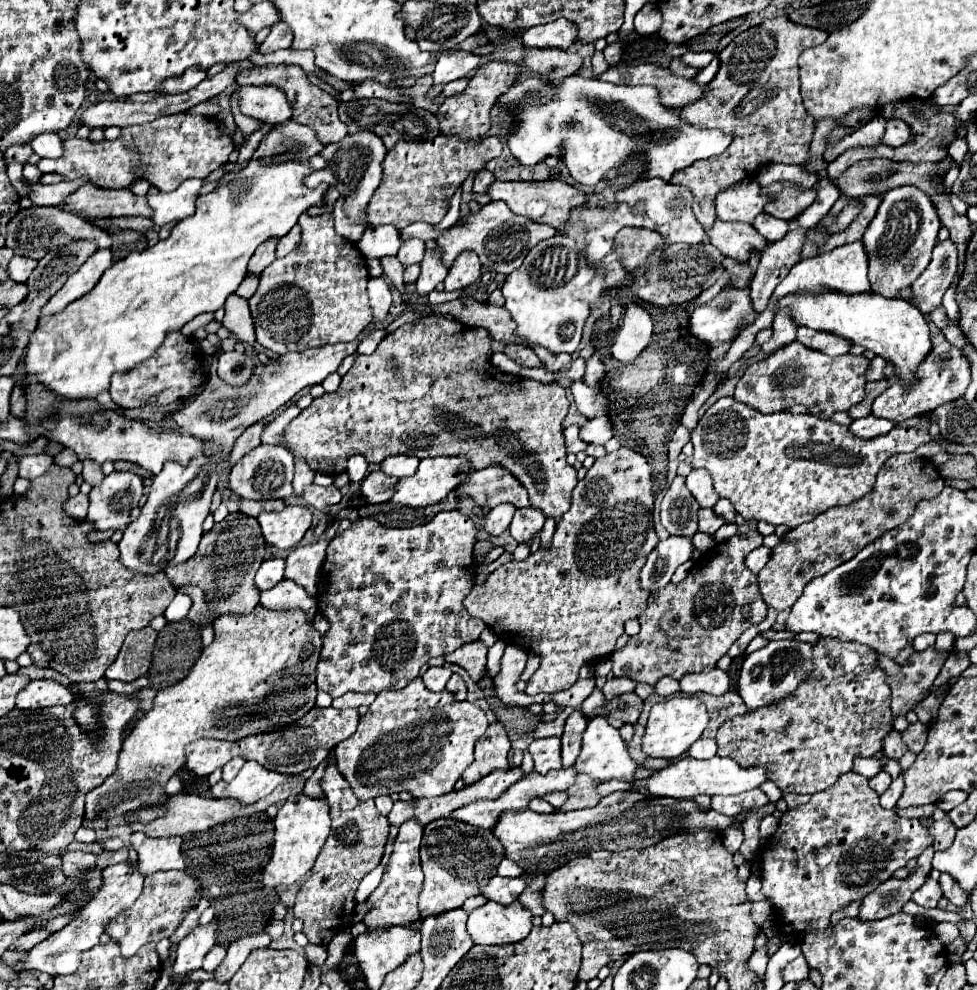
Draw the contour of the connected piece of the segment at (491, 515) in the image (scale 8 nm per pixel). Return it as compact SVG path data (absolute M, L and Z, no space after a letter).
M502 503L502 505L494 507L492 511L488 511L488 515L484 517L484 527L482 529L484 529L486 535L498 537L510 527L512 517L514 517L514 507L508 505L508 503Z

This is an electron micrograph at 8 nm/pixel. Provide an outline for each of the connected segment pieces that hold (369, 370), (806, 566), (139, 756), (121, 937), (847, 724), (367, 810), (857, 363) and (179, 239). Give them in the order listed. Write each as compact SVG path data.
M424 317L418 323L404 323L386 335L372 355L356 355L356 363L342 377L336 393L314 399L286 429L292 453L304 457L312 471L340 475L350 455L362 455L368 463L382 463L388 455L416 455L418 459L438 455L466 455L472 469L502 463L526 489L530 503L546 517L560 519L568 511L576 469L566 463L562 421L568 413L566 391L556 381L540 383L502 373L490 363L492 339L486 329L470 329L446 317Z
M916 453L892 455L876 475L876 483L868 495L848 507L828 509L814 521L790 529L780 539L780 543L772 549L770 561L758 573L758 585L766 605L778 611L790 609L802 595L802 589L808 581L826 575L834 567L850 561L868 543L908 521L916 509L916 501L932 499L940 495L942 489L944 479L932 459L918 457Z
M258 605L250 615L220 615L214 621L216 637L208 645L188 677L172 687L156 693L154 707L146 711L134 731L124 739L118 769L106 781L86 795L86 819L112 819L136 811L146 805L166 801L164 785L184 765L184 745L190 741L212 737L222 741L238 741L242 737L274 731L296 723L316 703L316 663L322 649L322 637L308 621L302 609L272 611Z
M186 871L152 873L146 877L144 891L136 899L136 903L132 907L124 909L124 913L120 913L120 917L116 917L116 921L112 921L112 925L108 925L108 935L112 939L120 941L124 957L132 957L144 943L148 943L148 941L158 943L160 939L172 937L172 933L184 921L186 911L196 907L200 903L200 899L202 899L200 885L196 883L196 879L190 873L186 873Z
M822 637L814 645L814 663L816 669L812 677L798 687L794 697L788 697L778 705L760 707L744 717L734 717L726 721L716 735L720 757L736 759L742 767L766 767L770 779L784 791L784 795L814 795L832 787L840 775L852 769L854 757L874 757L880 753L886 733L892 731L890 687L886 683L886 673L878 667L874 649L858 643L842 643L838 639Z
M336 765L326 767L322 777L322 791L330 801L332 831L294 903L294 915L304 921L302 933L314 945L328 945L334 935L350 927L342 923L350 923L350 917L354 915L358 883L366 873L378 867L390 833L388 819L374 807L374 801L358 801Z
M794 341L778 349L768 359L752 363L740 377L734 399L750 405L760 413L786 411L788 407L800 403L808 409L810 415L820 419L830 419L836 411L848 411L866 397L866 371L870 361L864 355L838 355L830 357L826 353L814 351L800 341Z
M284 121L276 125L260 143L252 161L240 171L240 175L226 185L216 187L208 195L200 195L196 201L196 213L176 223L168 239L158 241L154 247L144 251L132 251L126 259L106 269L98 285L84 297L72 301L66 309L40 319L36 331L30 335L26 351L28 355L24 369L28 377L36 375L38 381L62 397L94 399L102 389L110 387L110 377L114 371L124 373L134 365L150 359L162 345L166 333L182 329L200 313L214 313L220 309L226 297L232 295L246 277L246 265L264 241L284 237L298 223L298 217L306 209L326 205L326 191L330 185L318 185L314 189L304 185L304 177L328 167L326 159L308 157L320 153L322 149L324 145L312 127L300 125L296 121Z

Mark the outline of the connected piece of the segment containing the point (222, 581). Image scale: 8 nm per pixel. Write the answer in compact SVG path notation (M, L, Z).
M230 513L224 521L216 523L208 533L204 533L196 555L182 565L168 567L166 577L172 581L174 587L198 585L204 591L216 595L226 595L228 587L232 595L236 595L236 591L240 591L242 587L242 595L244 595L254 579L254 573L264 561L264 549L266 549L266 541L264 535L260 533L258 521L242 513Z

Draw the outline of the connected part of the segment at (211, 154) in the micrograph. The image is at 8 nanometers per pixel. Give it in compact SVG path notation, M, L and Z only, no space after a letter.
M188 113L160 117L152 125L122 129L120 137L94 143L90 139L64 139L64 153L58 159L40 159L40 173L58 173L64 181L86 179L100 189L126 189L134 181L146 179L160 191L174 191L186 179L206 179L214 169L224 165L234 151L234 143L220 129L214 117L192 117Z

